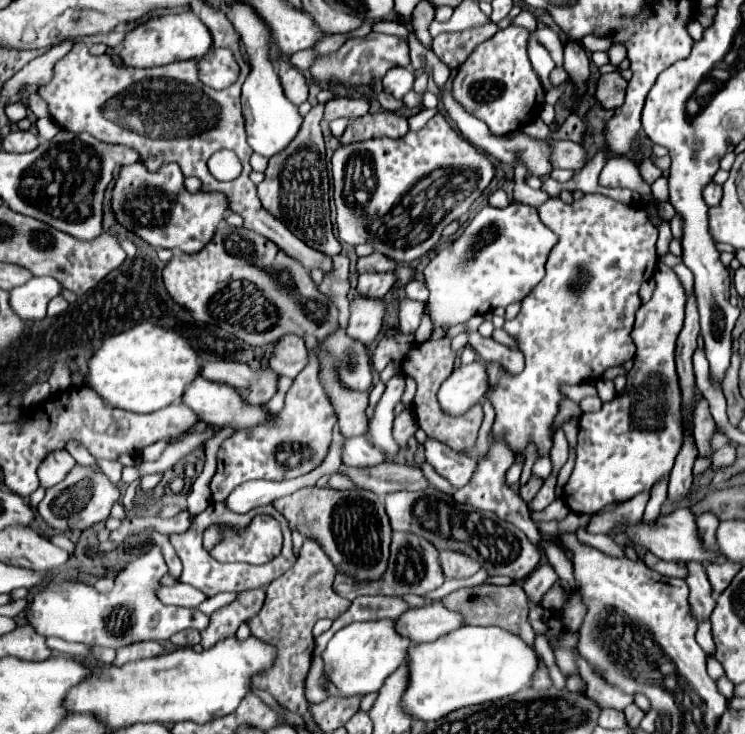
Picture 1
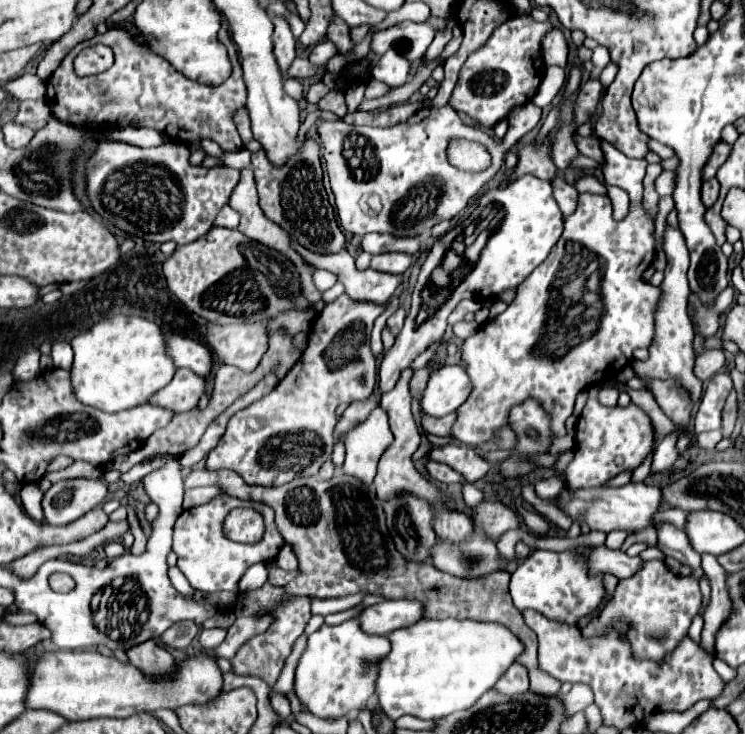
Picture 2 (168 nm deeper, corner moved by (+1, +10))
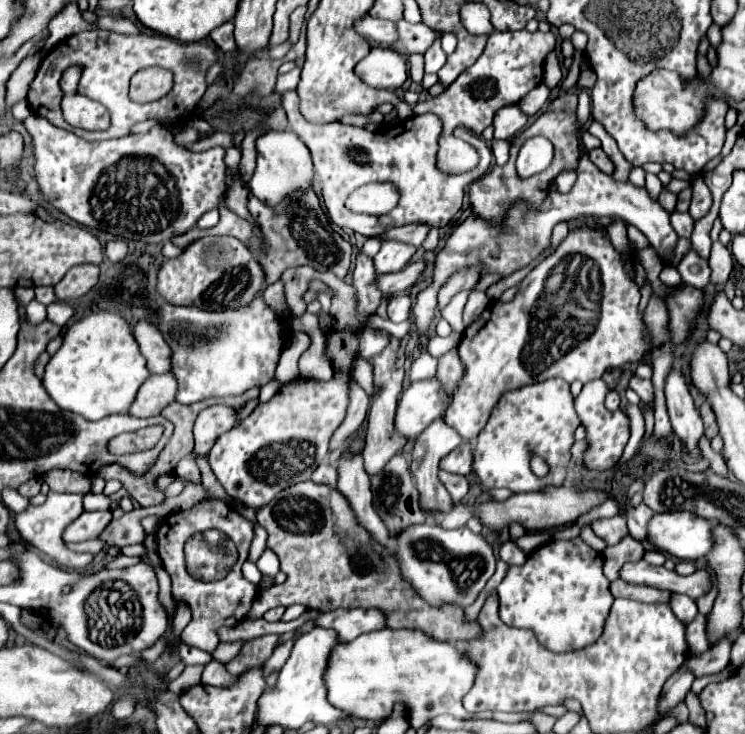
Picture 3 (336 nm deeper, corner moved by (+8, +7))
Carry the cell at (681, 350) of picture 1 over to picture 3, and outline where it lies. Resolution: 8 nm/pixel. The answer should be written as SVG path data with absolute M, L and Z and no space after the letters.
M632 375L630 389L634 389L638 393L638 397L642 399L644 405L654 405L654 385L650 379L642 379L638 375Z

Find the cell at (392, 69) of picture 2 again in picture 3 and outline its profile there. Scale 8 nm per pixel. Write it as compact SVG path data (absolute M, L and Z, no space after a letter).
M372 47L370 53L356 65L358 77L376 89L396 91L408 77L406 61L388 47Z

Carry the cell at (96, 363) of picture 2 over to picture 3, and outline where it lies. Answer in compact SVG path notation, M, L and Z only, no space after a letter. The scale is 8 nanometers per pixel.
M92 313L78 323L74 323L66 335L62 347L56 351L56 355L48 361L46 373L44 373L44 387L48 395L58 403L58 407L66 411L76 411L84 419L96 421L104 419L114 413L128 413L130 405L136 399L136 393L140 385L150 377L150 371L146 367L146 359L140 353L138 343L134 341L132 327L114 313Z

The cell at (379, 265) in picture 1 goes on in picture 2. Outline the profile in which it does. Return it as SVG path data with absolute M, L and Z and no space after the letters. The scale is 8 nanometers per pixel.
M365 234L361 248L371 254L383 252L407 252L415 254L419 250L419 238L395 238L389 234Z

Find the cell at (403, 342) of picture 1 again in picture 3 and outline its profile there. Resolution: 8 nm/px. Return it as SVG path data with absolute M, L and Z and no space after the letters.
M404 293L404 295L394 295L388 303L388 319L394 323L402 323L410 317L410 307L412 307L412 299Z

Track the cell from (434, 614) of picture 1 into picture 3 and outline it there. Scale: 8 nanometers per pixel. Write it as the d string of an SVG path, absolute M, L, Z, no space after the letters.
M334 609L316 619L316 625L334 629L342 641L352 641L362 633L386 627L386 615L380 609Z

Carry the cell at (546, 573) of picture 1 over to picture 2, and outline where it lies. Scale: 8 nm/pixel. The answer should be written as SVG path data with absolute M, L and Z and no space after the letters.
M575 546L563 552L553 550L535 550L527 560L519 564L519 568L511 574L511 598L513 604L523 610L535 610L549 620L557 620L561 624L573 624L589 614L597 614L603 604L611 600L603 586L603 574L589 576L589 548L591 546Z

